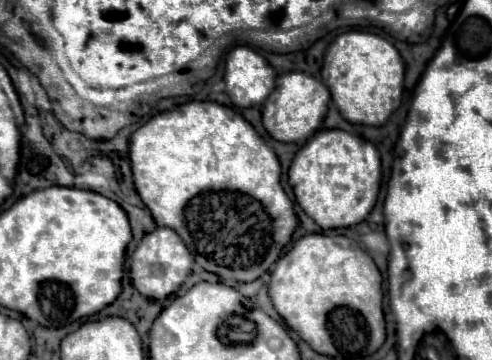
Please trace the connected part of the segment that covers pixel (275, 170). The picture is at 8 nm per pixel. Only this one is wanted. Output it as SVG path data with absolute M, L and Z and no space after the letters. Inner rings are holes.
M190 101L190 103L184 103L184 105L176 107L176 109L172 109L172 111L164 111L164 113L154 115L140 129L136 129L132 139L130 139L130 167L132 167L132 175L134 175L134 187L136 187L138 195L140 195L140 199L144 201L144 205L150 209L154 221L160 227L174 229L184 239L184 243L190 249L194 261L200 267L204 267L206 271L216 273L220 279L246 281L246 283L258 279L280 257L284 245L290 241L290 237L292 237L292 233L294 233L294 229L298 225L292 201L288 199L288 195L284 193L284 189L280 185L280 161L278 161L278 157L264 145L262 137L256 133L256 129L240 113L236 113L234 109L224 107L220 103L214 103L214 101Z

